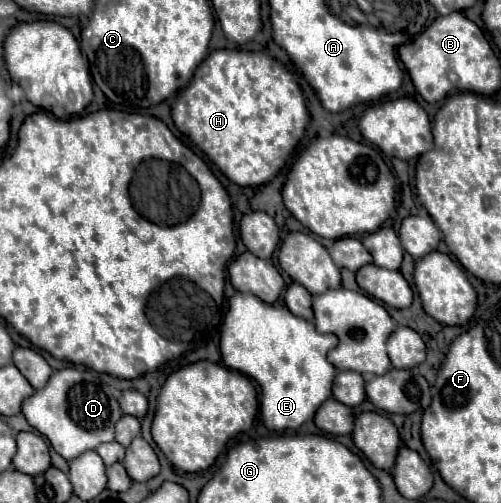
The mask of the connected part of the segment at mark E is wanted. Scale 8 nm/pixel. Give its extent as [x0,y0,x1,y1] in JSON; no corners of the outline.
[220,293,338,431]

